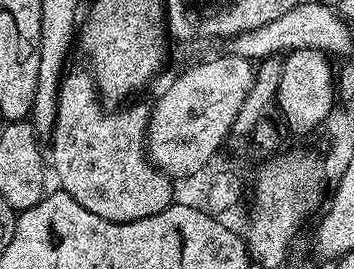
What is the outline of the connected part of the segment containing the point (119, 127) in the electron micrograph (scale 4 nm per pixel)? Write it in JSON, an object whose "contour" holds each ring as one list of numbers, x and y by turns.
{"contour":[[84,71,85,73,71,73,66,72,61,79,61,86,59,87,59,95,57,96,57,114,55,115,55,127,53,128,53,136,51,144,53,144,53,157,51,153,51,173,57,176,57,181,60,188,67,195,71,195,71,199,75,199,75,203,79,203,83,207,87,207,87,211,91,211,91,215,99,215,99,219,107,219,115,223,131,223,139,219,147,219,147,215,159,215,159,211,163,211,167,206,174,204,175,197,173,197,174,182,169,176,161,170,156,169,152,161,147,156,145,148,145,134,149,128,149,114,151,112,150,106,133,105,137,103,129,103,124,107,117,107,114,113,108,113,102,102,99,100,99,94,95,88,95,82,92,72]]}

